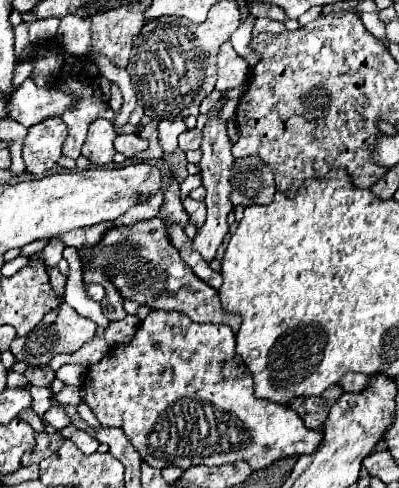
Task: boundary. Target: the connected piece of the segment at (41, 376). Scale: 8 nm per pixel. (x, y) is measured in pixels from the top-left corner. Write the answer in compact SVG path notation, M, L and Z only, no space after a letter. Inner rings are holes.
M44 366L44 368L30 368L30 370L24 372L24 376L28 378L28 382L32 386L48 386L54 380L54 372L48 366Z

